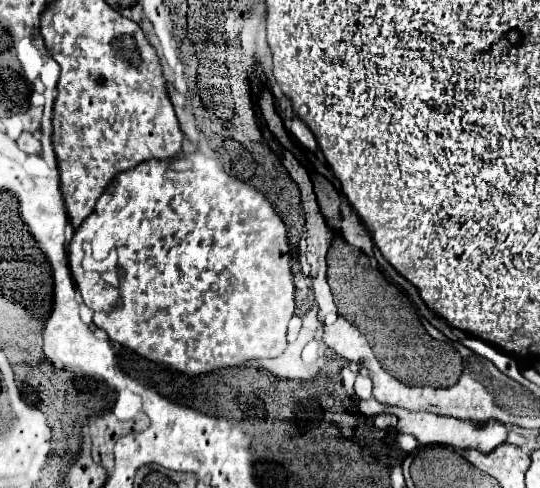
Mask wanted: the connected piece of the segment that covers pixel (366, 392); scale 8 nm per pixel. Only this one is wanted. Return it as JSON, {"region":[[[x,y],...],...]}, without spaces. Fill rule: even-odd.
{"region":[[[359,374],[355,380],[354,390],[361,400],[368,400],[372,397],[373,383],[369,377]]]}

